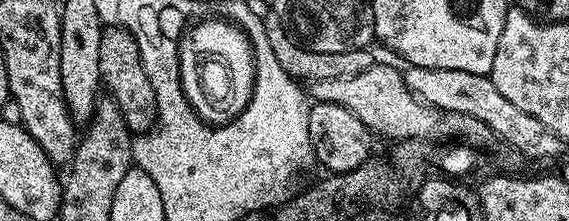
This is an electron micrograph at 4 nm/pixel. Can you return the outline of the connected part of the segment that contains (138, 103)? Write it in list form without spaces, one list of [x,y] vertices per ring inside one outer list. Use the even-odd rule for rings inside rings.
[[[119,25],[104,31],[100,50],[100,77],[107,94],[123,113],[129,131],[147,133],[156,126],[158,97],[154,93],[154,85],[150,85],[150,77],[146,77],[146,69],[142,69],[134,37]]]

